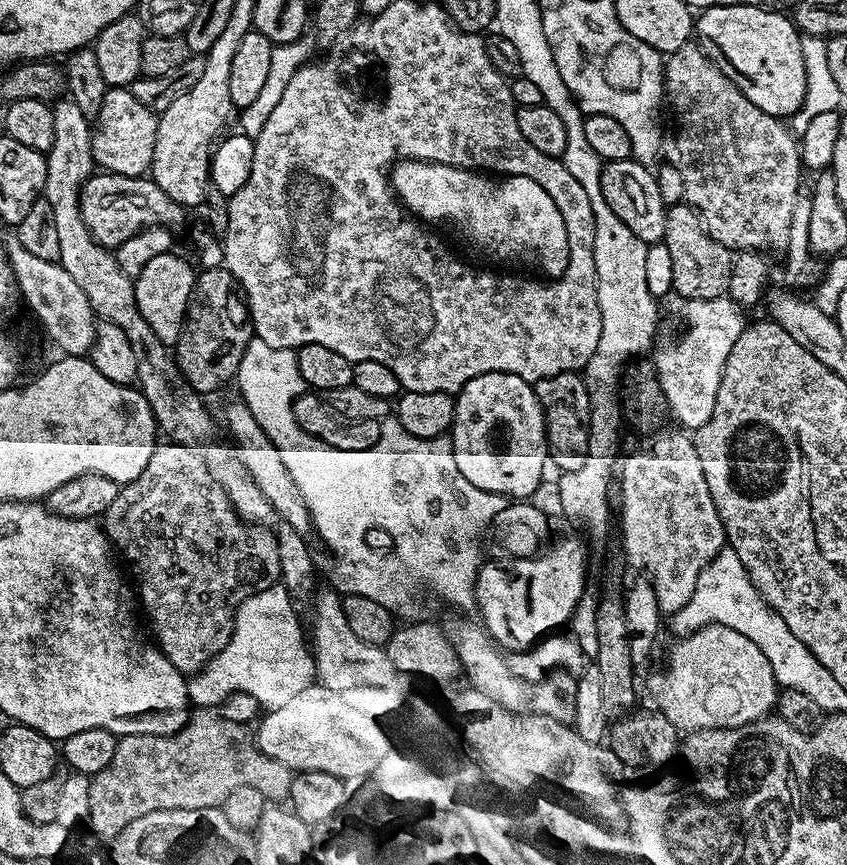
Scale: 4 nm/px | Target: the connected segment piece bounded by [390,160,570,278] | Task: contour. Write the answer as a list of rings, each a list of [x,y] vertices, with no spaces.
[[[397,160],[390,169],[390,183],[396,199],[413,217],[428,226],[445,224],[474,255],[484,260],[509,260],[524,268],[537,268],[544,278],[561,276],[566,270],[570,258],[566,222],[562,222],[562,214],[558,214],[554,198],[530,178],[504,176],[493,179],[483,171],[470,168],[455,168],[429,160]]]

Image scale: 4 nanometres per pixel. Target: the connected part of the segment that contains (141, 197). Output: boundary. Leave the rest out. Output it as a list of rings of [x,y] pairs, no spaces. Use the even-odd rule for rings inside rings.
[[[103,170],[97,171],[82,186],[82,190],[80,191],[80,209],[92,237],[103,248],[109,250],[119,248],[122,242],[126,242],[134,234],[138,234],[147,228],[177,230],[176,228],[183,226],[184,216],[186,216],[186,210],[180,204],[176,204],[174,198],[170,198],[170,194],[166,194],[166,190],[159,188],[151,178],[145,178],[144,176],[123,176],[122,174],[114,174],[113,172]]]

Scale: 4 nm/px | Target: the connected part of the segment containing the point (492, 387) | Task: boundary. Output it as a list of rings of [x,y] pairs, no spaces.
[[[491,372],[478,374],[461,386],[454,396],[456,409],[450,429],[450,443],[454,462],[462,470],[462,478],[478,490],[496,492],[505,498],[520,502],[532,498],[540,488],[540,479],[544,476],[544,464],[549,463],[546,426],[544,425],[544,407],[538,402],[535,387],[529,381],[518,378],[518,374]]]

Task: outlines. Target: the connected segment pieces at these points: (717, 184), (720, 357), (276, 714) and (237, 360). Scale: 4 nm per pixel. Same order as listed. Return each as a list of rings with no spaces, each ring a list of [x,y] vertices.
[[[696,42],[682,45],[664,60],[664,90],[680,127],[676,152],[680,155],[678,164],[684,183],[683,203],[700,213],[704,227],[722,246],[733,250],[787,249],[796,201],[802,196],[800,145],[789,125],[779,116],[758,110]]]
[[[727,295],[709,300],[689,300],[683,307],[684,320],[688,323],[684,340],[664,344],[660,349],[657,347],[654,363],[671,419],[685,430],[695,430],[706,426],[706,422],[710,422],[710,414],[714,414],[722,370],[726,366],[726,358],[730,358],[730,349],[734,342],[738,342],[738,334],[742,334],[746,326],[746,312]]]
[[[315,682],[302,691],[302,694],[291,699],[286,706],[269,711],[255,725],[256,746],[262,754],[266,754],[266,758],[277,760],[294,774],[321,772],[322,774],[334,774],[334,778],[355,782],[355,780],[364,780],[367,776],[368,779],[375,777],[380,766],[393,755],[392,740],[384,728],[387,727],[381,721],[362,714],[362,710],[354,710],[354,706],[349,706],[345,700],[338,698],[334,690]]]
[[[223,266],[205,268],[196,277],[196,285],[192,287],[192,297],[184,315],[182,334],[174,345],[174,359],[181,377],[188,379],[187,387],[197,394],[216,392],[223,384],[231,385],[236,379],[236,371],[242,362],[242,354],[246,354],[246,346],[254,338],[252,317],[248,315],[248,302],[240,290],[240,283]]]

